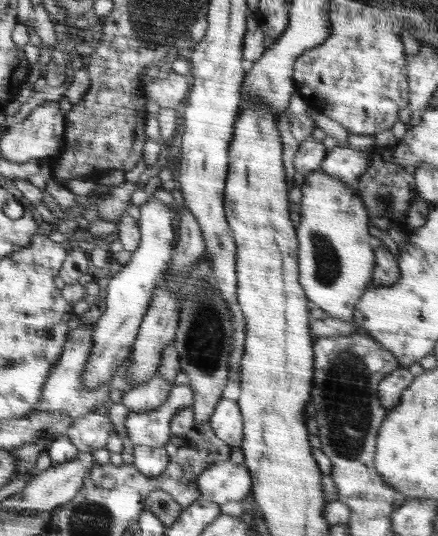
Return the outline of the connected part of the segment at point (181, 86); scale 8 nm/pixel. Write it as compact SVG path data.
M174 71L166 74L164 80L155 80L145 85L147 99L156 101L161 108L177 108L193 87L190 75L180 75Z

